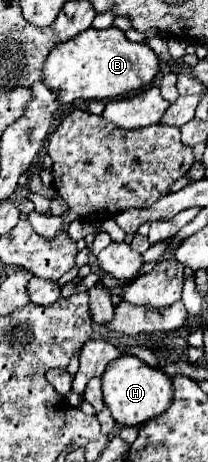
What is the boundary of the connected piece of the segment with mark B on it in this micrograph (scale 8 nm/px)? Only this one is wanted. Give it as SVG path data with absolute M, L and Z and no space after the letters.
M90 27L80 33L80 37L72 37L50 51L44 65L44 85L58 91L58 99L62 103L70 103L74 99L118 99L150 87L158 69L158 57L148 45L130 43L116 27L102 31Z

